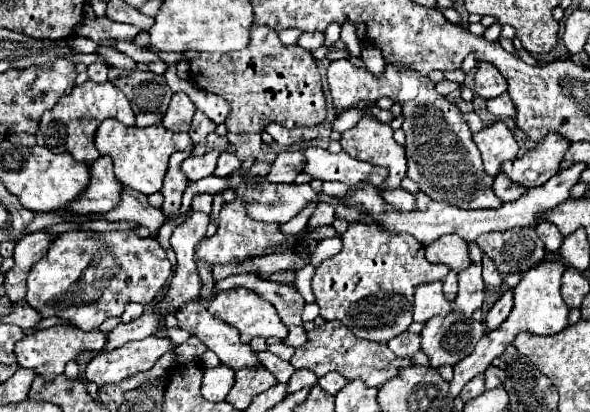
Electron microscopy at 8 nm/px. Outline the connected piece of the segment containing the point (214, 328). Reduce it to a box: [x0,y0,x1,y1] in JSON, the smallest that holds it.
[175,301,261,371]

